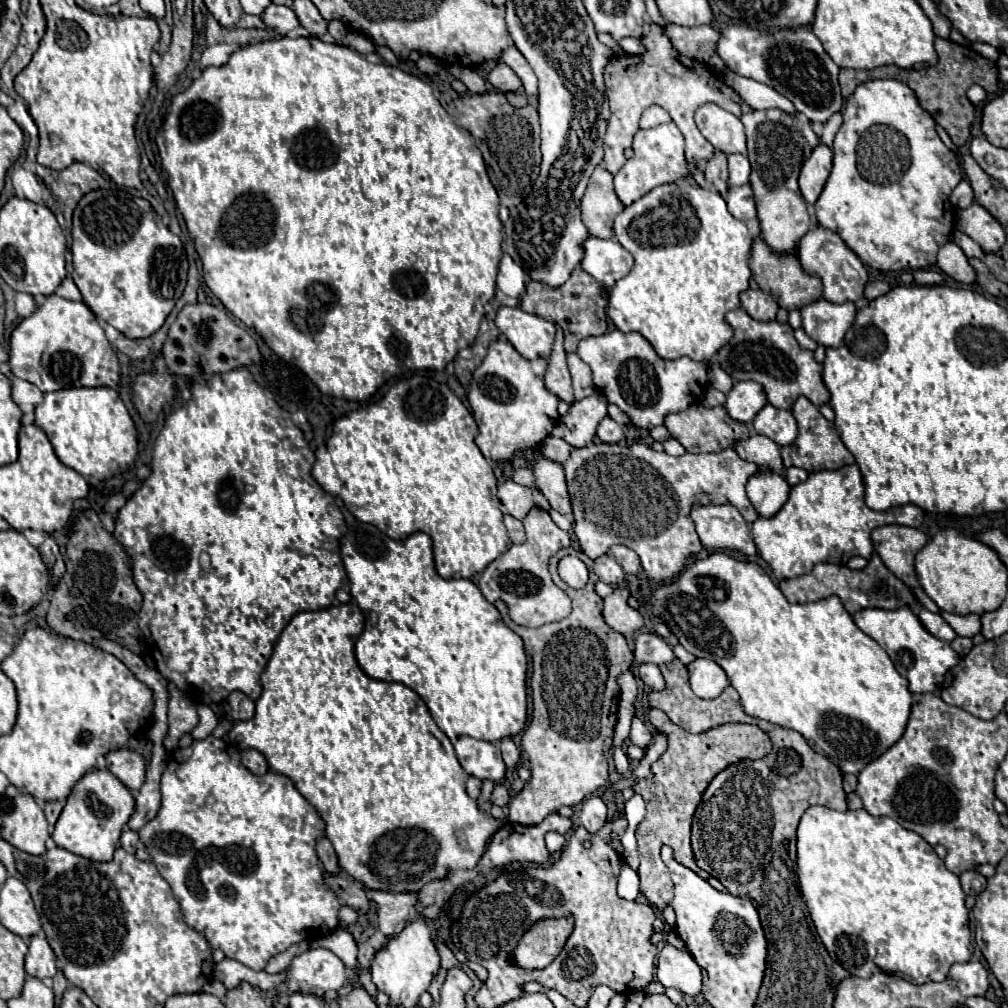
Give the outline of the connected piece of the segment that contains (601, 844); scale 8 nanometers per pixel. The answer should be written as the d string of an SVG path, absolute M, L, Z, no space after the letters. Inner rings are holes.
M620 813L616 819L608 819L604 827L596 833L590 833L586 831L586 827L578 825L568 837L564 849L560 851L558 861L554 861L552 865L530 865L530 867L516 869L516 871L504 871L492 883L488 883L480 891L474 891L464 901L460 919L458 919L460 947L464 947L470 961L484 963L490 973L484 987L476 995L478 1007L500 1007L504 1005L504 1001L521 997L524 992L518 985L526 981L536 981L548 989L556 989L560 995L564 995L570 1001L586 1001L586 1003L598 985L608 985L616 989L618 993L630 993L630 991L646 989L646 985L653 981L654 959L656 959L658 949L648 939L654 933L652 923L656 919L656 913L650 905L624 901L616 895L616 881L622 871L622 857L610 845L610 835L624 835L626 829L628 829L628 821L624 813ZM588 837L592 837L592 847L584 849L582 841L586 841ZM568 913L576 917L574 931L568 937L562 953L548 967L540 971L524 971L512 963L510 955L518 943L518 931L532 927L536 923L536 917L562 917Z

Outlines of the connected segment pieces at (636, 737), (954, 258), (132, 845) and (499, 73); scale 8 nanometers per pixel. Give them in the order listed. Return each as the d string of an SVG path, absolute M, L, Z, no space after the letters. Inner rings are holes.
M638 715L632 717L630 741L632 741L632 745L638 745L638 747L642 747L642 749L646 749L646 747L652 743L652 731L644 725L644 721L642 721Z
M948 241L940 251L938 251L938 261L936 265L944 271L944 275L960 281L960 283L974 283L976 275L974 269L970 267L966 255L962 253L962 249L954 243Z
M124 827L122 837L120 837L120 843L122 843L122 847L124 847L128 853L134 853L134 851L136 851L136 843L138 843L138 833L132 831L132 829L128 829L128 827Z
M498 63L490 73L488 73L488 83L502 91L502 93L508 93L508 91L522 91L522 83L520 79L516 77L516 73L506 65L506 63Z

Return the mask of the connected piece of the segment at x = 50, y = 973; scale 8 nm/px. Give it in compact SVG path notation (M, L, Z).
M36 933L30 937L24 965L26 965L26 973L32 977L38 977L38 979L54 977L56 957L54 957L44 933Z

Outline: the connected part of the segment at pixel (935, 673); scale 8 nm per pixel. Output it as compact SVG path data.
M898 607L894 611L886 609L862 609L854 615L856 625L870 635L896 663L896 671L908 679L912 693L934 693L940 689L940 681L944 681L944 673L956 665L960 659L958 653L942 639L934 637L924 629L920 619L912 613L912 609Z

